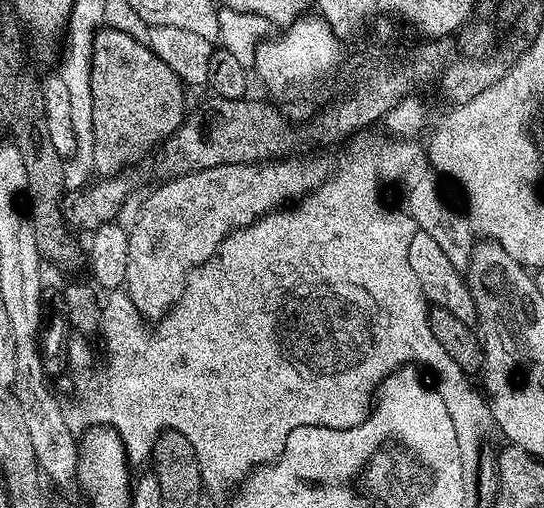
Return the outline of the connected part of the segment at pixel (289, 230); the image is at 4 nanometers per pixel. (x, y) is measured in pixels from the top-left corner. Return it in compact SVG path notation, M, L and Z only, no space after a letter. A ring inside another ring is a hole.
M343 163L338 172L335 171L321 186L315 188L309 196L303 196L293 206L287 206L277 212L269 212L261 220L246 228L239 228L222 243L218 253L206 264L201 264L186 282L186 292L179 298L177 304L153 325L154 332L146 332L147 325L140 322L136 306L130 297L119 295L116 302L106 302L106 328L114 342L127 340L127 344L108 354L106 368L94 376L94 380L88 379L84 370L84 358L87 353L80 350L73 353L72 372L78 388L82 391L82 404L86 412L98 426L113 428L124 442L124 450L130 454L134 448L151 449L154 439L163 429L175 428L188 442L192 442L192 450L199 452L198 461L202 467L202 482L207 489L214 492L222 492L226 484L237 485L241 483L254 469L262 465L269 466L274 463L275 456L281 451L281 445L290 440L290 436L300 426L324 426L325 428L351 428L360 426L369 417L370 409L376 399L378 387L387 376L400 368L407 366L421 366L423 369L431 368L438 379L436 391L440 398L444 398L444 406L448 406L448 414L452 414L452 426L456 426L456 442L460 442L460 458L464 470L468 474L477 473L479 470L482 439L486 436L486 427L491 427L492 417L487 397L481 391L478 392L470 385L471 377L448 358L448 354L436 342L436 334L432 334L430 325L430 308L426 295L420 290L420 282L416 282L416 274L412 265L408 263L408 245L410 238L410 220L396 214L386 212L378 208L378 184L370 180L370 176L362 176L362 168L354 168L354 164ZM205 444L214 444L214 452L205 452Z

